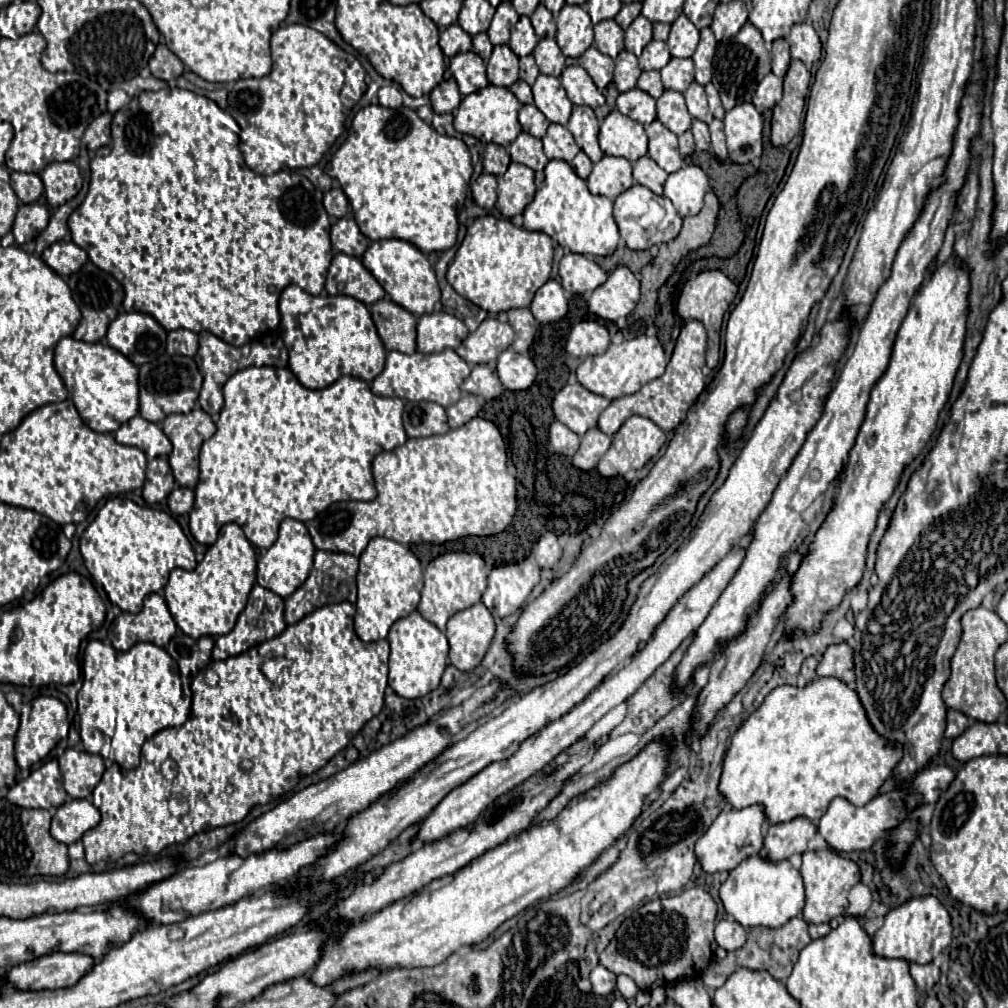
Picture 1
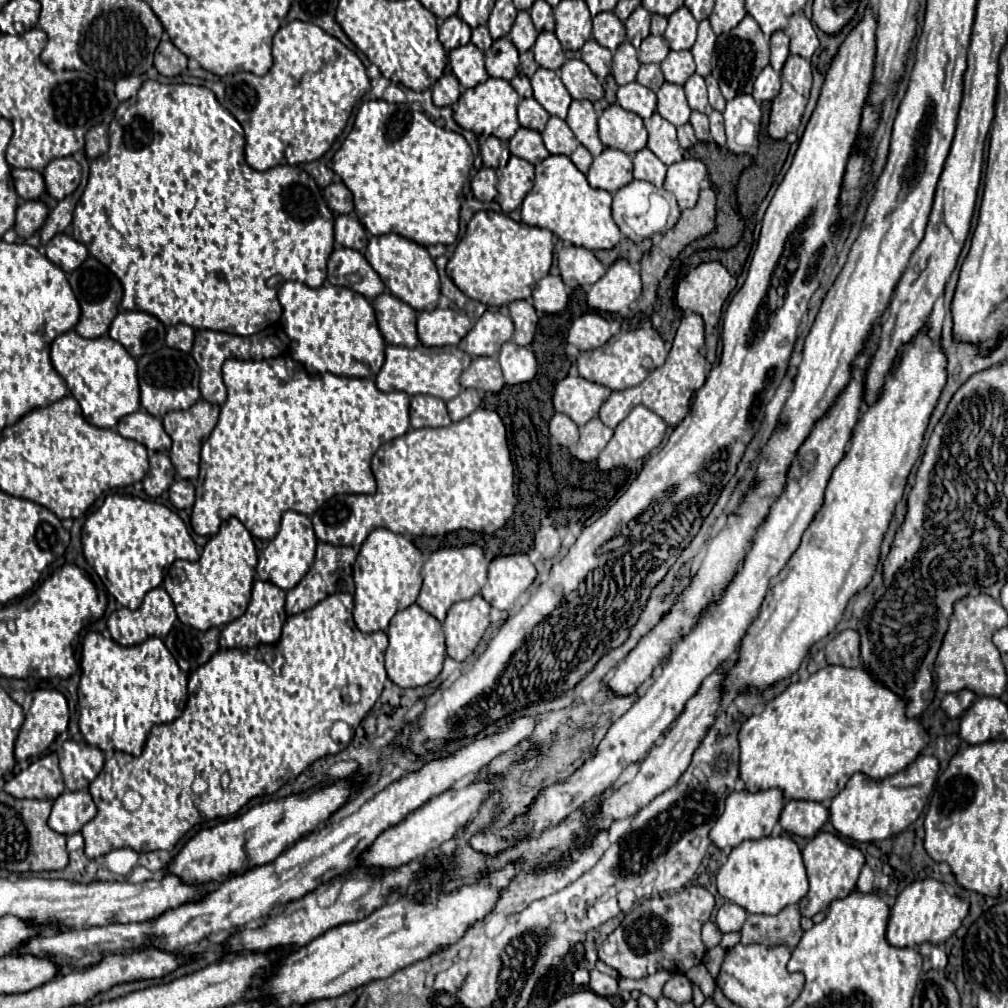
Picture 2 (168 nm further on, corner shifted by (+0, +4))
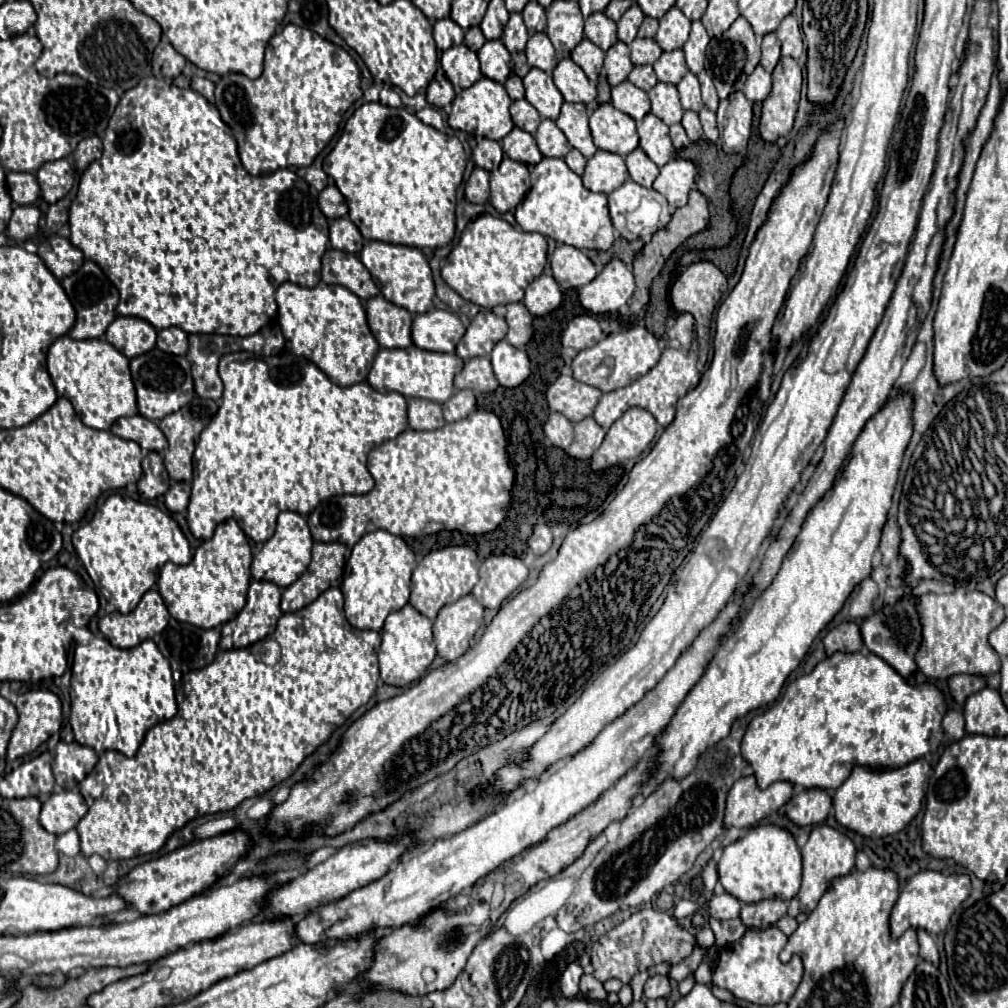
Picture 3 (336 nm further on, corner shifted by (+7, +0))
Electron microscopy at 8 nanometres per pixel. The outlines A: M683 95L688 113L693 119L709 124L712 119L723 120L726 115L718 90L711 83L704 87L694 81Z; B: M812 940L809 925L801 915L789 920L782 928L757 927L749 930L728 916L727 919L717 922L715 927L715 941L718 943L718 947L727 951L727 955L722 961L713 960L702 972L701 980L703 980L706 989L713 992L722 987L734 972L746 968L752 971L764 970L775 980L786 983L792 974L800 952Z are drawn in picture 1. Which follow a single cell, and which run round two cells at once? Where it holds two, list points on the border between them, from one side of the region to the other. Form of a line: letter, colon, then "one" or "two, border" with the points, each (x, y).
A: two, border (705, 87), (704, 91), (708, 109), (713, 118)
B: two, border (748, 930), (743, 944), (727, 952)

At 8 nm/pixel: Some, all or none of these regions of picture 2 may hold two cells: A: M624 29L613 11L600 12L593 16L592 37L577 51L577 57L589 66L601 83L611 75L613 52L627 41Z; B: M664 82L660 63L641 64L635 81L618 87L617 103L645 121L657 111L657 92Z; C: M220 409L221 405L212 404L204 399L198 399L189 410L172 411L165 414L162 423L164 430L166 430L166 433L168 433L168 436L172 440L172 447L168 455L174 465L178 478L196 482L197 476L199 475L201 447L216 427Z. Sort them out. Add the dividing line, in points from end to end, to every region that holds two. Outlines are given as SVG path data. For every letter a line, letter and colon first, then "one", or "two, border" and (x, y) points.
A: two, border (592, 37), (607, 47), (612, 53)
B: two, border (635, 81), (649, 87), (656, 93)
C: one

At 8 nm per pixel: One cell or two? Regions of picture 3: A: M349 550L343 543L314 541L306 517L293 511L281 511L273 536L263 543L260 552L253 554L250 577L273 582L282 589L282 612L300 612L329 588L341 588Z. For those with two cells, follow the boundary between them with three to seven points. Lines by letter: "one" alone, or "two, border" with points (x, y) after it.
A: two, border (314, 541), (311, 549), (311, 559), (306, 569), (295, 581), (282, 589)

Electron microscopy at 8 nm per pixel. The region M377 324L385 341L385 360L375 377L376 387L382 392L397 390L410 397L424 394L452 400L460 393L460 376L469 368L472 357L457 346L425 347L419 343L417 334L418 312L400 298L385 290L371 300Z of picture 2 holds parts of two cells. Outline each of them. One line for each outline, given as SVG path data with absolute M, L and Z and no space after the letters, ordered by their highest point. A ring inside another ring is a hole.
M387 290L372 299L371 303L385 345L415 348L420 344L417 334L419 313L412 306Z
M421 344L415 348L405 346L385 345L385 360L382 368L375 377L376 387L382 392L397 390L406 392L410 397L424 394L452 400L460 393L460 376L464 369L469 368L472 357L457 346L449 347L425 347Z

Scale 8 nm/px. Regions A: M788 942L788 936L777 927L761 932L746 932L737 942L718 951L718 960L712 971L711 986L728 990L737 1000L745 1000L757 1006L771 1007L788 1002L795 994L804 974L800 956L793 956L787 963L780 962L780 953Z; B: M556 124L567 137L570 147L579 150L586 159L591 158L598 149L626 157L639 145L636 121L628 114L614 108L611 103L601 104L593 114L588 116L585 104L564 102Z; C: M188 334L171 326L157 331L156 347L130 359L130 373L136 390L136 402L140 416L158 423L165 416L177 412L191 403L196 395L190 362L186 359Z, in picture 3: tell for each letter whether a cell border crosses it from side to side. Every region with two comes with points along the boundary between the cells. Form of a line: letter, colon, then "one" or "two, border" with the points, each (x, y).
A: one
B: two, border (589, 116), (587, 118), (588, 128), (592, 142), (598, 148)
C: two, border (156, 347), (169, 353), (185, 355)

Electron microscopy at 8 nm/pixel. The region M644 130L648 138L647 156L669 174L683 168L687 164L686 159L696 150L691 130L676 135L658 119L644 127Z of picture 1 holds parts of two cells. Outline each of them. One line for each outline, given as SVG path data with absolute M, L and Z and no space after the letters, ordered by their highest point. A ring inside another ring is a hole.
M658 119L644 127L648 138L647 156L652 158L660 168L673 174L687 164L686 158L679 153L679 140L677 135L668 130Z
M687 130L684 134L677 135L679 140L679 153L683 158L690 158L695 149L695 141L691 130Z

